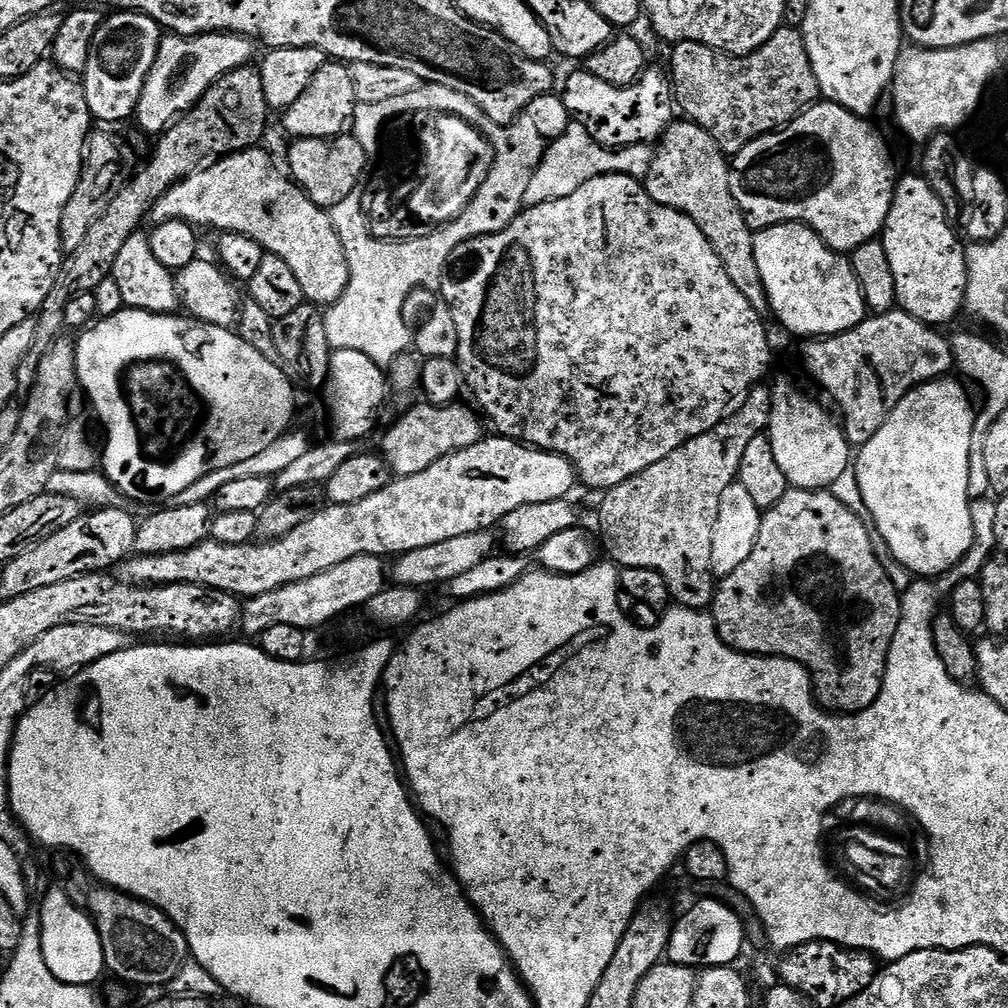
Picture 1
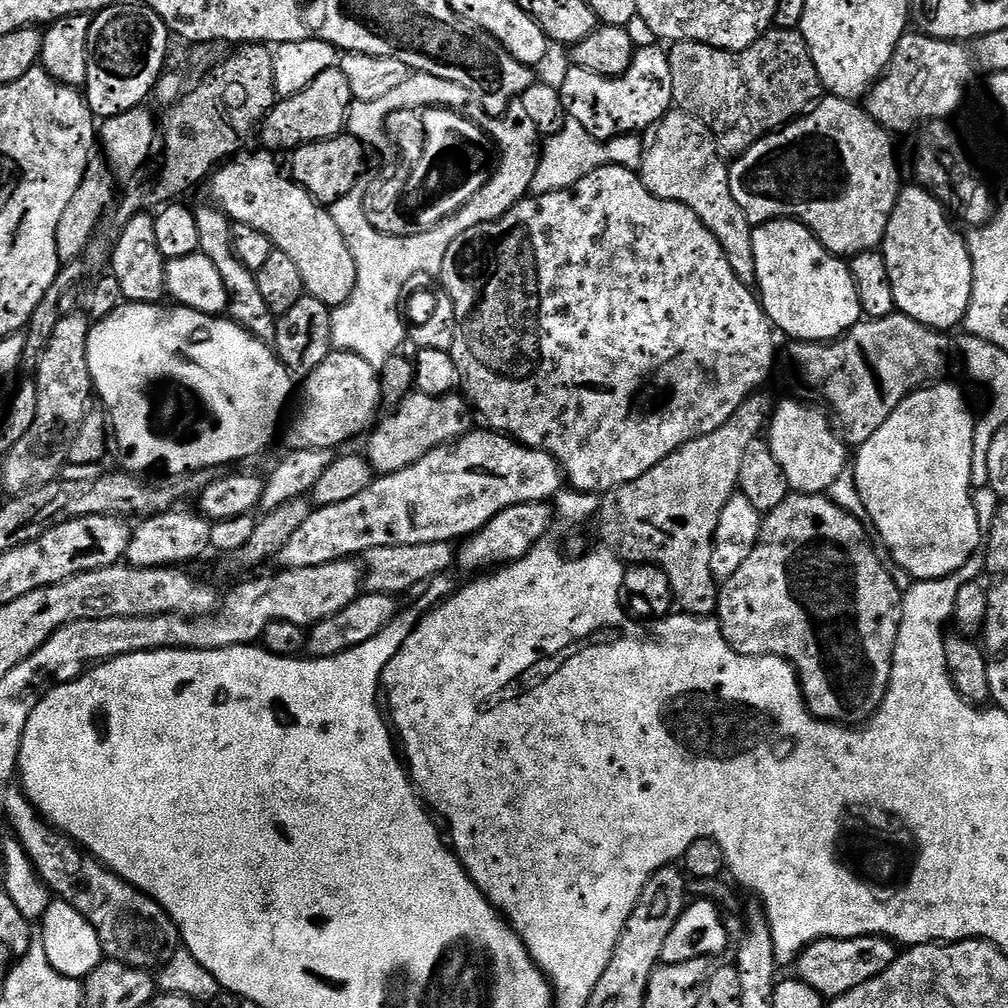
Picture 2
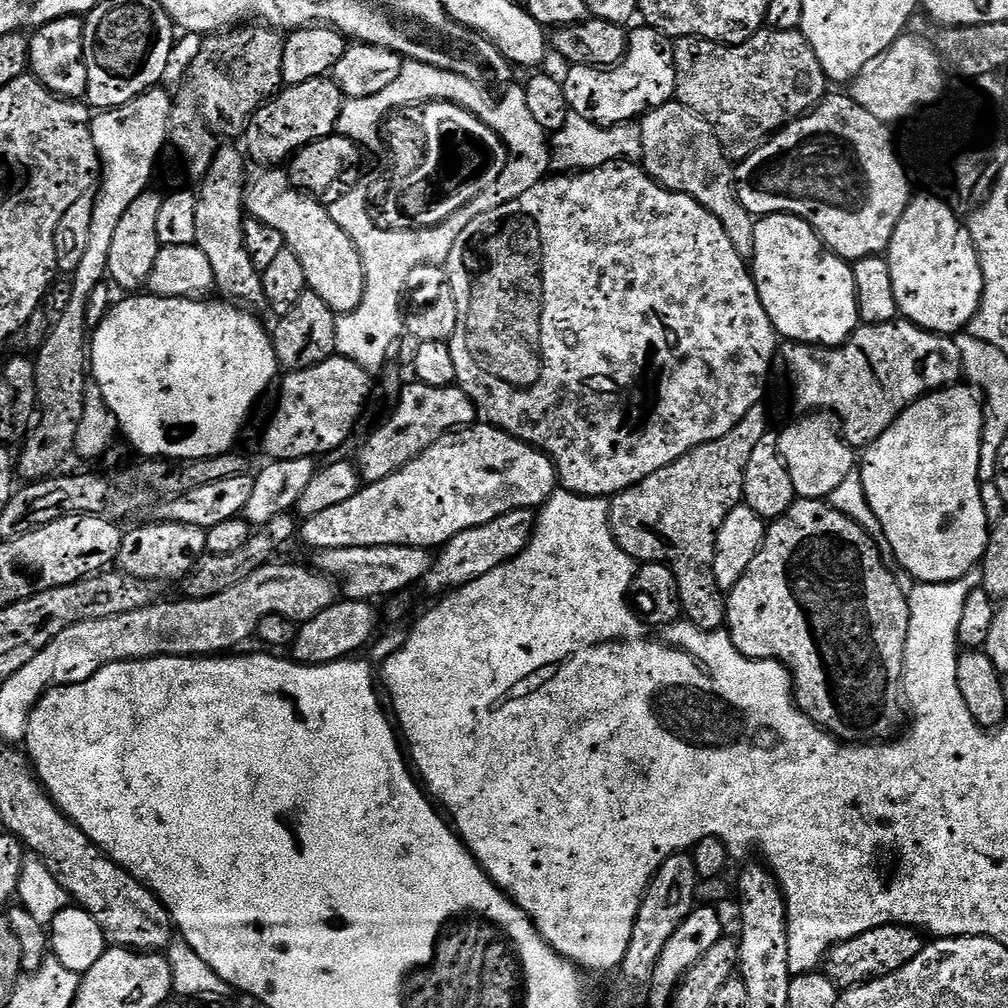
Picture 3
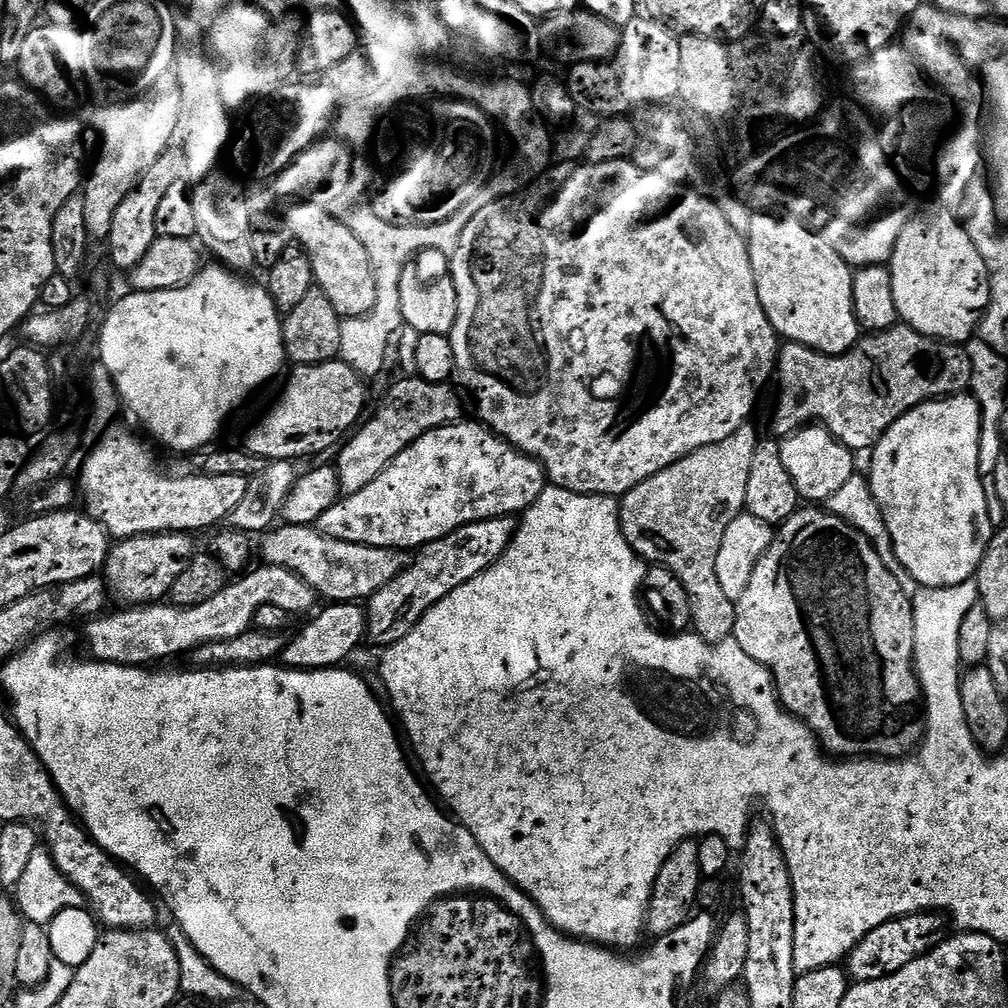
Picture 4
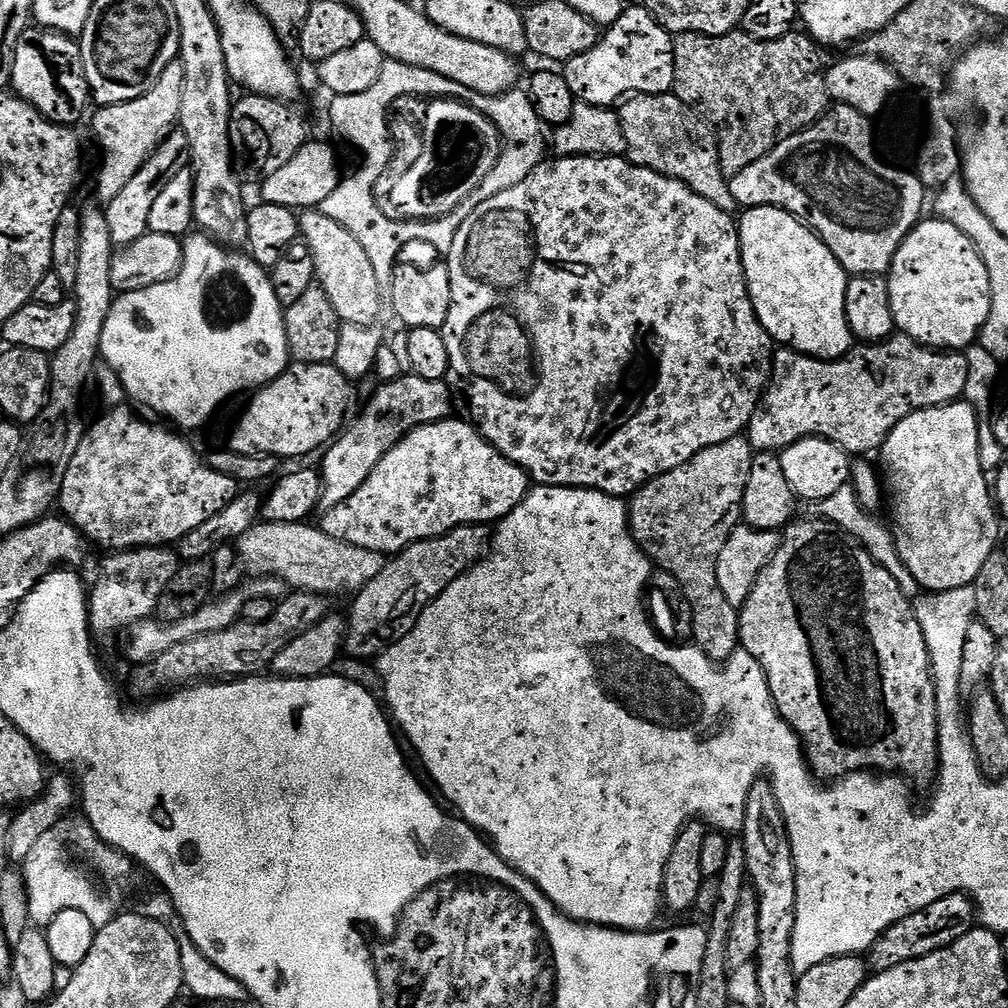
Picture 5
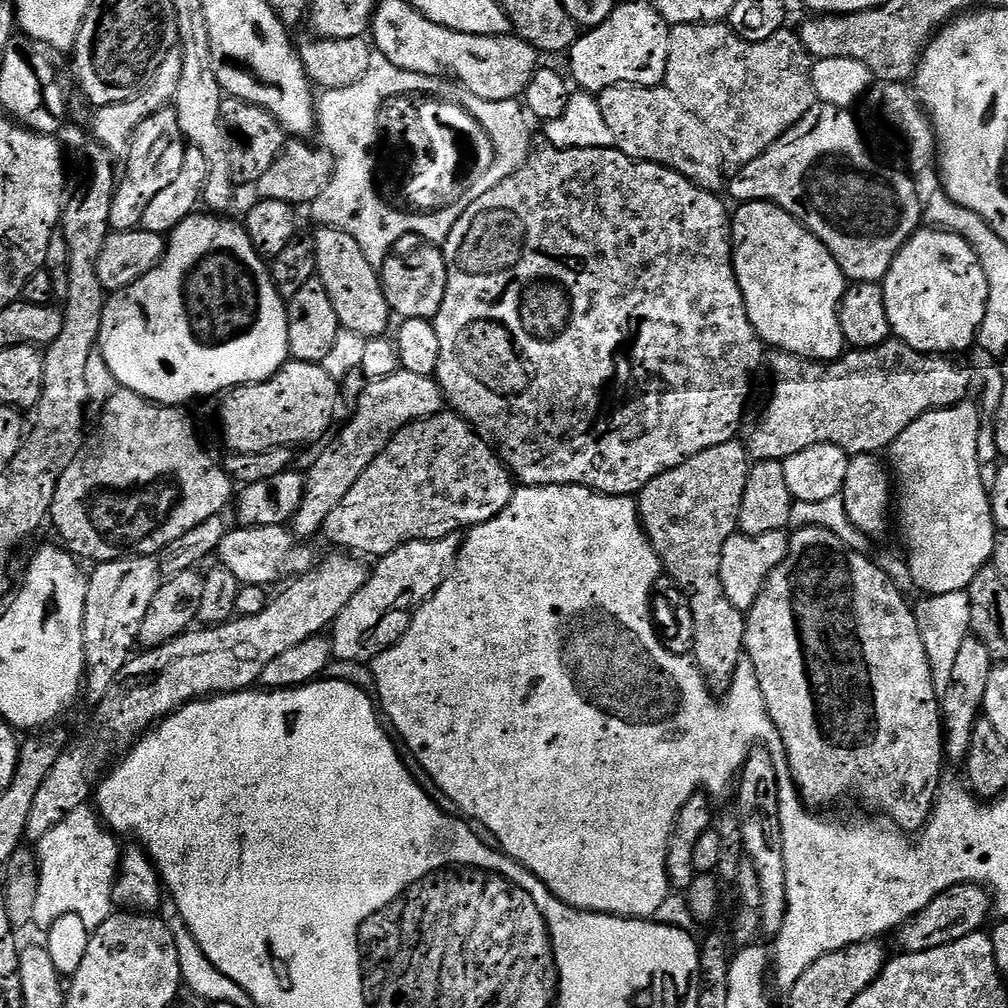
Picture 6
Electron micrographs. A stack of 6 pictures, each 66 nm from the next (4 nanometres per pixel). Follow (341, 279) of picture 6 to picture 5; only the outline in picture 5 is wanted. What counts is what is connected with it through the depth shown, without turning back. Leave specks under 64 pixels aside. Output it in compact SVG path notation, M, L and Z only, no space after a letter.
M308 210L300 216L300 236L303 243L307 244L312 251L314 266L316 267L316 279L320 288L326 290L326 298L330 298L340 321L345 324L357 324L363 328L375 325L376 319L380 316L382 281L378 278L378 274L374 274L370 254L366 254L366 250L362 250L358 238L354 238L354 234L350 234L350 230L338 226L338 222L334 222L334 218L326 218L326 214L322 214L319 210Z

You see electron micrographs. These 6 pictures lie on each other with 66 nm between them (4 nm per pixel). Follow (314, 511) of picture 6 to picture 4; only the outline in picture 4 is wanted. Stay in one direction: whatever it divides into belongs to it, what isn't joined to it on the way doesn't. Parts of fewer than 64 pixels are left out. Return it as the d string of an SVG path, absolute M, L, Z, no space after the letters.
M419 378L398 381L389 390L388 401L343 441L340 457L334 460L334 467L340 475L341 493L344 496L358 494L358 490L370 486L370 482L374 482L374 478L378 478L378 474L382 474L382 470L386 470L386 466L406 450L406 446L422 438L422 434L457 423L463 417L460 415L464 408L460 405L461 393L452 386L448 382L435 384Z

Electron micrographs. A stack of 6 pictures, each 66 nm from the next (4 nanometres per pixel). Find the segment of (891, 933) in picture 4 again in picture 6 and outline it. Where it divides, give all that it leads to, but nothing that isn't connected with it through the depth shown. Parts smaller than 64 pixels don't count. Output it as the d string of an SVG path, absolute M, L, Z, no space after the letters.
M959 884L950 890L946 890L942 894L938 894L938 898L934 898L925 908L918 913L917 916L911 916L907 924L899 929L900 944L905 953L925 952L926 950L934 950L938 946L950 946L950 942L958 942L958 938L966 938L970 934L981 931L988 920L988 915L993 915L994 901L987 887L979 884Z

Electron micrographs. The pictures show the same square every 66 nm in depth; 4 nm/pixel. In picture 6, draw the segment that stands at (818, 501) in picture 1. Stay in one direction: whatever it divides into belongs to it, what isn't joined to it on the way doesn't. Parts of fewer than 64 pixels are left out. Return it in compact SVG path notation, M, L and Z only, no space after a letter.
M797 528L791 533L790 548L788 557L781 562L774 571L768 576L764 588L760 591L760 596L754 602L754 606L746 614L746 634L744 635L744 650L747 659L751 660L754 670L758 674L758 682L762 690L762 698L766 702L766 710L768 716L774 722L774 726L778 730L778 734L784 743L784 753L788 759L788 768L792 772L792 780L796 783L796 788L800 791L800 798L813 810L824 810L820 808L828 808L831 804L836 804L839 800L844 800L847 796L857 796L862 803L873 813L879 814L881 817L890 819L899 826L902 831L909 834L916 834L923 829L927 824L928 819L932 817L932 809L935 808L938 799L938 793L941 791L942 783L940 784L940 763L945 763L946 757L944 755L944 726L940 714L941 697L938 695L938 689L935 682L932 681L932 671L930 670L930 662L926 654L926 646L922 642L922 634L918 630L918 622L916 621L916 614L913 605L908 605L909 597L898 590L898 586L892 581L891 576L884 571L879 563L876 564L872 560L867 560L866 557L860 553L855 547L846 545L841 542L834 534L830 534L828 530L821 528Z

